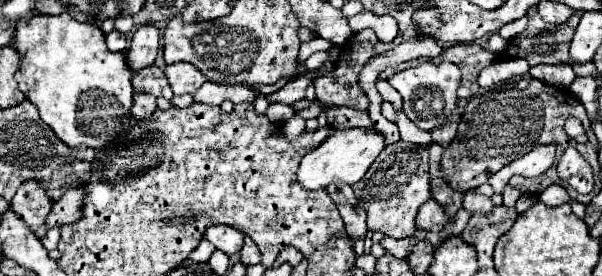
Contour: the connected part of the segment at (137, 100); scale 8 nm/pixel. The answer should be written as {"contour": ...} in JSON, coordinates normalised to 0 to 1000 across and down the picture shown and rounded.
{"contour":[[[223,341],[223,377],[216,391],[216,420],[226,435],[249,428],[259,399],[259,355],[249,341]]]}

